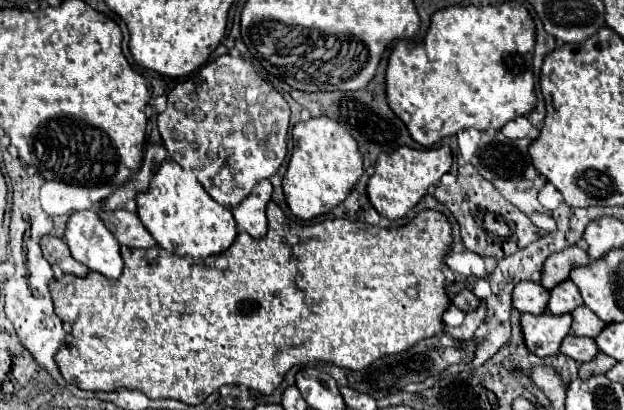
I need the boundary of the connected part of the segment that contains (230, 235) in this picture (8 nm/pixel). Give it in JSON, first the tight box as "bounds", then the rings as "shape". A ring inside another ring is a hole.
{"bounds":[136,158,236,256],"shape":[[[170,158],[156,164],[148,190],[136,194],[136,214],[158,246],[176,252],[178,256],[214,256],[230,248],[236,240],[236,222],[232,212],[212,200],[198,184],[196,176]]]}

